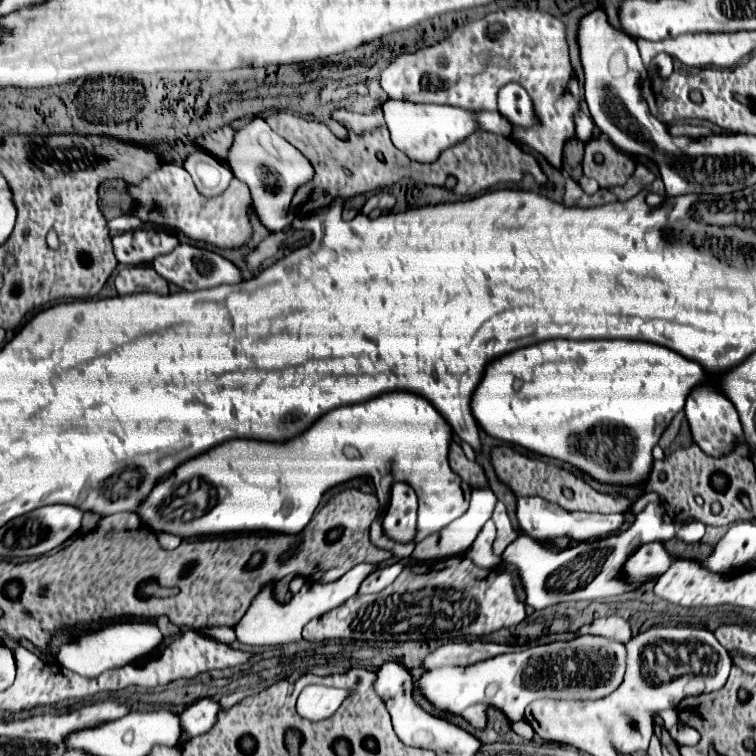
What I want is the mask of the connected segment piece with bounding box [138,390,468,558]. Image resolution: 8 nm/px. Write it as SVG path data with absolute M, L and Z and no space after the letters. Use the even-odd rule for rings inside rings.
M406 390L386 392L372 400L354 406L340 406L324 414L320 420L316 420L316 424L312 424L312 428L308 428L308 432L302 432L296 436L296 440L288 440L288 444L264 444L264 440L228 440L216 448L210 448L208 452L180 464L180 468L162 480L162 484L156 484L156 488L152 488L148 494L148 500L140 504L138 516L152 516L152 530L176 534L180 538L218 536L248 530L300 534L312 520L312 514L318 508L322 496L336 484L344 484L354 478L370 478L376 486L380 510L386 510L392 484L406 482L418 496L416 538L406 544L396 542L382 532L382 526L378 522L374 522L370 526L370 540L378 548L394 552L396 558L408 558L420 540L434 532L440 532L468 510L467 487L448 464L448 448L452 444L452 436L452 426L426 398ZM194 478L198 478L202 484L188 484Z

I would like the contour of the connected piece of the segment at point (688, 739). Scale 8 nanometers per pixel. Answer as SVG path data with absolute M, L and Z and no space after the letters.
M676 724L670 728L670 736L676 740L676 742L682 742L682 744L696 744L700 740L700 734L690 728L690 726L684 726L684 724Z

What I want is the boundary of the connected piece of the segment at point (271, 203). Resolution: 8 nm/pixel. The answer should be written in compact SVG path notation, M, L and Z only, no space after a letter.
M256 118L236 132L234 144L228 150L228 166L238 180L248 184L252 194L252 210L268 232L278 232L290 226L288 212L292 200L288 200L288 192L296 192L314 178L310 160L282 136L272 132L264 118Z

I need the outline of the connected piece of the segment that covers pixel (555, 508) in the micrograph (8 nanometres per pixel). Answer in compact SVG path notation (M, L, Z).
M530 496L530 498L516 498L516 520L524 534L532 536L534 540L554 540L560 536L568 536L572 540L590 540L602 538L618 532L622 518L618 514L588 514L588 512L568 512L558 504L552 504L544 498Z

